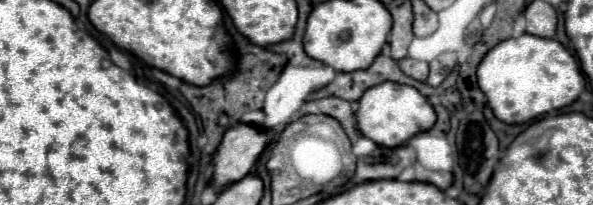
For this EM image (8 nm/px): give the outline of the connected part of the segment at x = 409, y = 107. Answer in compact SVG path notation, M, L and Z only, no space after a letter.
M382 82L378 86L372 86L358 100L358 104L360 108L356 112L356 120L360 132L378 146L386 146L386 148L396 148L406 144L414 134L428 132L436 122L436 112L432 104L412 86L404 86L396 82Z

